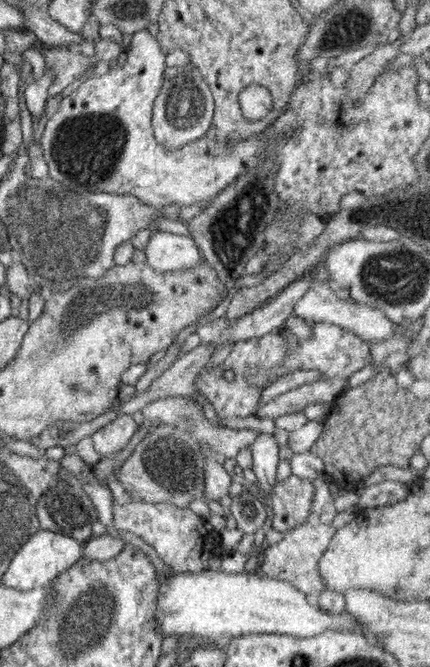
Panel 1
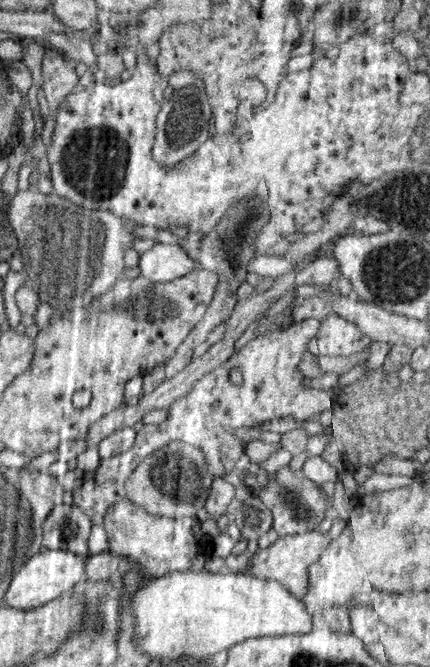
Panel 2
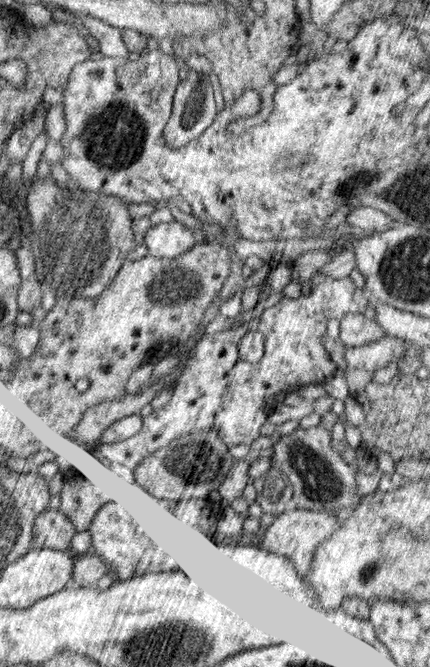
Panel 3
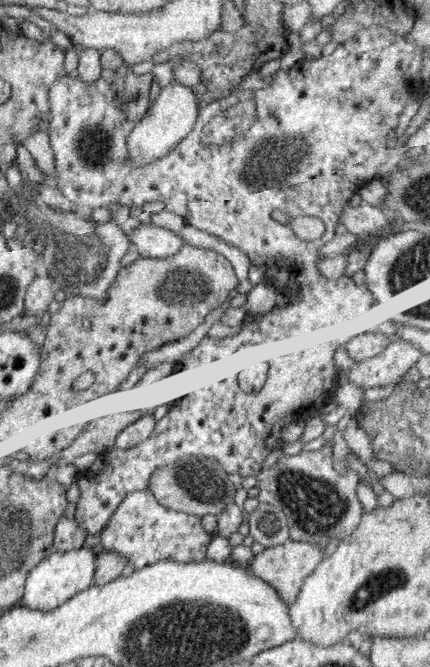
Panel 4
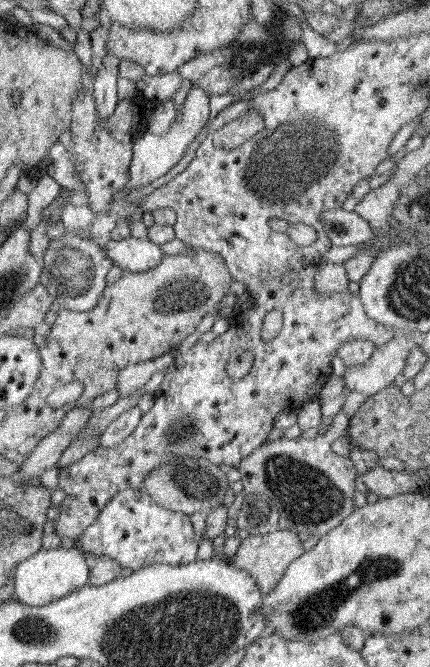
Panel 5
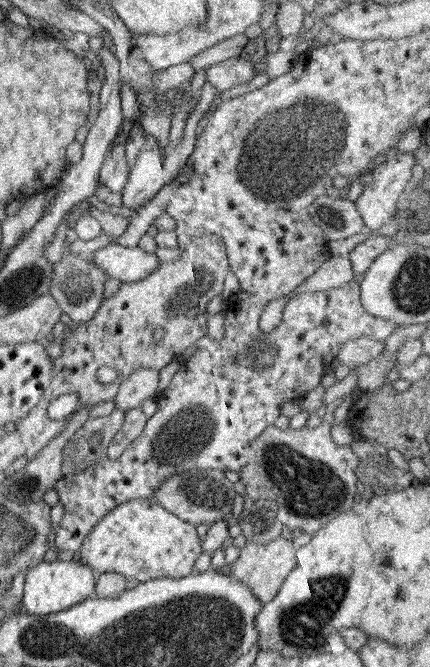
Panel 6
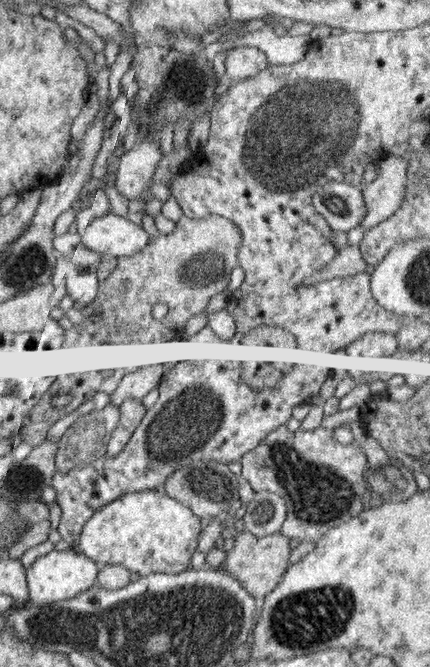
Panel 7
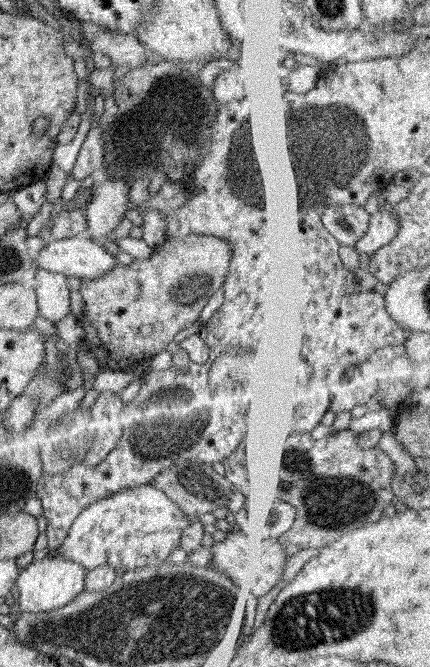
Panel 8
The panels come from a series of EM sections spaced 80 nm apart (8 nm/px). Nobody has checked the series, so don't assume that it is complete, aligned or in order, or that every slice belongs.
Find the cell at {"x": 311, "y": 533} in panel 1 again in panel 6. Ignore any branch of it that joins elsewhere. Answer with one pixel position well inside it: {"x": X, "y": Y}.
{"x": 263, "y": 569}

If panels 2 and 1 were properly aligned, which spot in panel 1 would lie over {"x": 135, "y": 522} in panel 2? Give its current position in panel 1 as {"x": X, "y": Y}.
{"x": 135, "y": 511}

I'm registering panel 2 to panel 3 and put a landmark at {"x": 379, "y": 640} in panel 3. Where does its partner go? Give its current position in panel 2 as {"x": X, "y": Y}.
{"x": 370, "y": 659}

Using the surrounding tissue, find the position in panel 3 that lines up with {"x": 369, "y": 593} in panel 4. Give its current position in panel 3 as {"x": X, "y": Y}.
{"x": 373, "y": 569}

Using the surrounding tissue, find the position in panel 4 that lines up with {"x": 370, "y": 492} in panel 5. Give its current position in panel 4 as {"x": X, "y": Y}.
{"x": 381, "y": 497}

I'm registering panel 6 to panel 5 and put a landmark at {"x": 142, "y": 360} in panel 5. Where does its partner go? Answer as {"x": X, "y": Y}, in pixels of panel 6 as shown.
{"x": 145, "y": 368}

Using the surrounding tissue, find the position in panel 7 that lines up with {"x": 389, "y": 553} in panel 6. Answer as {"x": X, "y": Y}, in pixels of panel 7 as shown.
{"x": 395, "y": 561}

